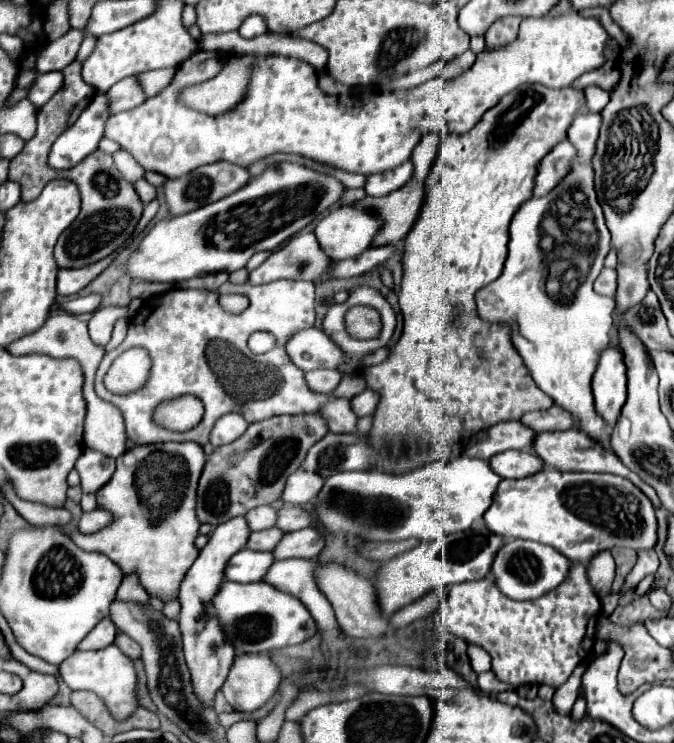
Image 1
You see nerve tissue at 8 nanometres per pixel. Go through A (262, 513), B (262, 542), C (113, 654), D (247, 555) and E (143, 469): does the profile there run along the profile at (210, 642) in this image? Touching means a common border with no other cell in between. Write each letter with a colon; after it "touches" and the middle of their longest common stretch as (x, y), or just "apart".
A: touches (247, 523)
B: touches (247, 538)
C: apart
D: touches (230, 559)
E: touches (186, 573)

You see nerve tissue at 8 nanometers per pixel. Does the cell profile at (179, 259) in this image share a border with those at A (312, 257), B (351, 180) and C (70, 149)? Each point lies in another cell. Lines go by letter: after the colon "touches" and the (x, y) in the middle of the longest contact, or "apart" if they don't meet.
A: touches (287, 240)
B: touches (338, 180)
C: apart

